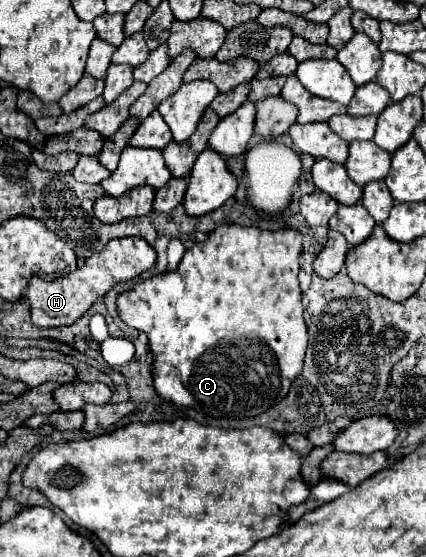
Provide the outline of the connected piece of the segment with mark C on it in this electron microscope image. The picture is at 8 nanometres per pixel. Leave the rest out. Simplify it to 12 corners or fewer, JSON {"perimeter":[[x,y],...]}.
{"perimeter":[[218,226],[118,296],[160,398],[254,418],[302,372],[298,230]]}

